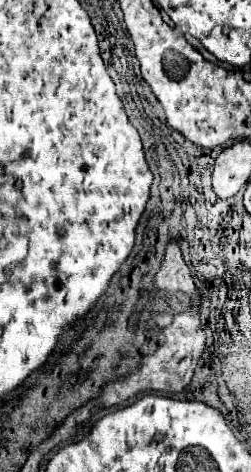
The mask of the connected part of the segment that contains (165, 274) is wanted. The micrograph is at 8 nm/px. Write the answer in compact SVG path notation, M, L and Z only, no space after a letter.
M168 244L166 248L166 258L162 262L162 268L160 272L156 274L156 280L154 282L160 282L162 288L168 288L168 292L188 292L188 294L194 294L196 292L196 286L194 286L194 280L190 276L190 270L182 258L182 252L178 248L178 244Z

